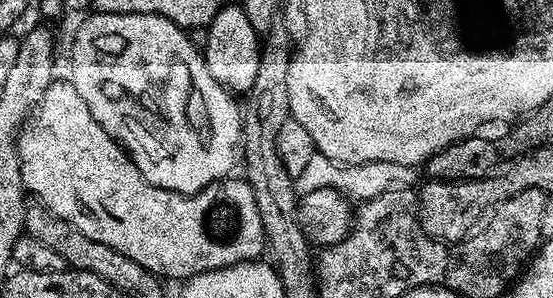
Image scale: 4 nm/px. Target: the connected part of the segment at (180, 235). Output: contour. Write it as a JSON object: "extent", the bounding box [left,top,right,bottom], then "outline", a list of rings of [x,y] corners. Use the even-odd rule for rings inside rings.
{"extent":[16,79,266,279],"outline":[[[54,79],[50,83],[50,87],[46,87],[46,95],[42,95],[42,99],[37,103],[34,110],[34,119],[29,120],[21,129],[20,137],[16,140],[16,146],[20,156],[20,170],[22,171],[22,183],[25,190],[31,196],[33,193],[36,196],[33,198],[43,205],[52,217],[60,217],[66,223],[78,227],[78,231],[82,231],[82,235],[90,235],[90,239],[94,239],[98,243],[106,243],[106,247],[114,247],[114,251],[122,251],[122,255],[134,259],[134,263],[146,267],[161,279],[167,279],[167,277],[187,279],[196,273],[205,273],[206,271],[236,265],[239,261],[255,261],[263,254],[260,252],[265,252],[266,240],[262,219],[258,215],[258,203],[254,203],[254,191],[249,187],[243,176],[229,175],[220,181],[210,183],[197,193],[179,193],[150,183],[142,175],[142,171],[138,171],[138,167],[132,162],[132,158],[129,157],[127,151],[121,149],[120,144],[104,130],[102,123],[98,123],[98,119],[94,119],[94,115],[90,115],[90,107],[86,107],[86,102],[83,101],[82,95],[78,95],[78,91],[72,86],[71,80],[60,81],[60,79]]]}

